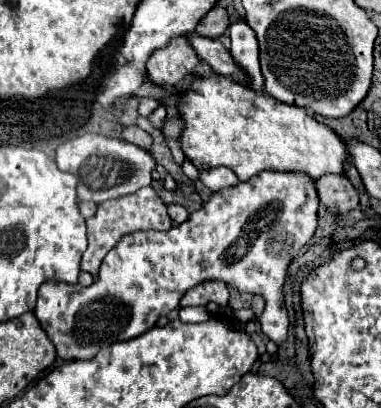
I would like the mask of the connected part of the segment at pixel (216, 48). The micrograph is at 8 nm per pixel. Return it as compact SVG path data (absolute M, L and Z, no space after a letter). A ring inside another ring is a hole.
M191 33L189 35L189 43L191 47L195 49L195 53L199 55L201 61L209 63L209 67L217 73L217 75L235 75L233 79L243 83L245 77L243 77L243 71L239 71L239 67L235 65L235 61L231 59L229 51L221 45L219 39L209 39L209 37L201 37L197 33Z

